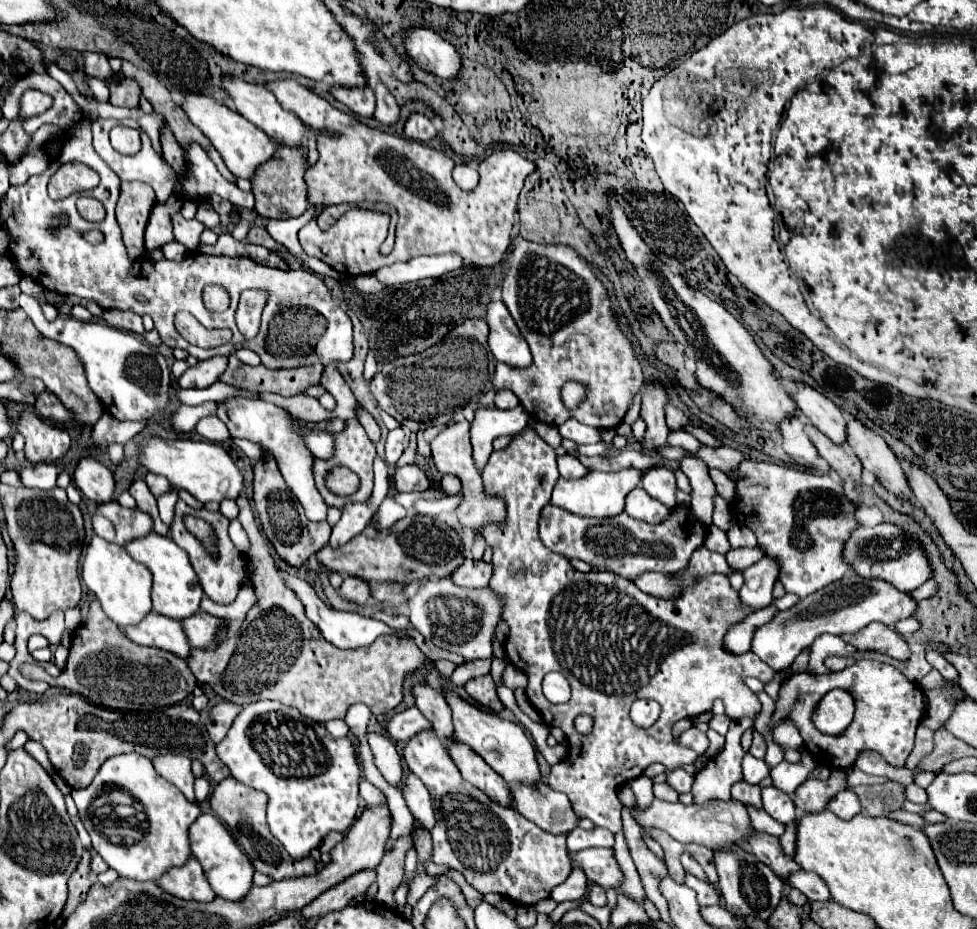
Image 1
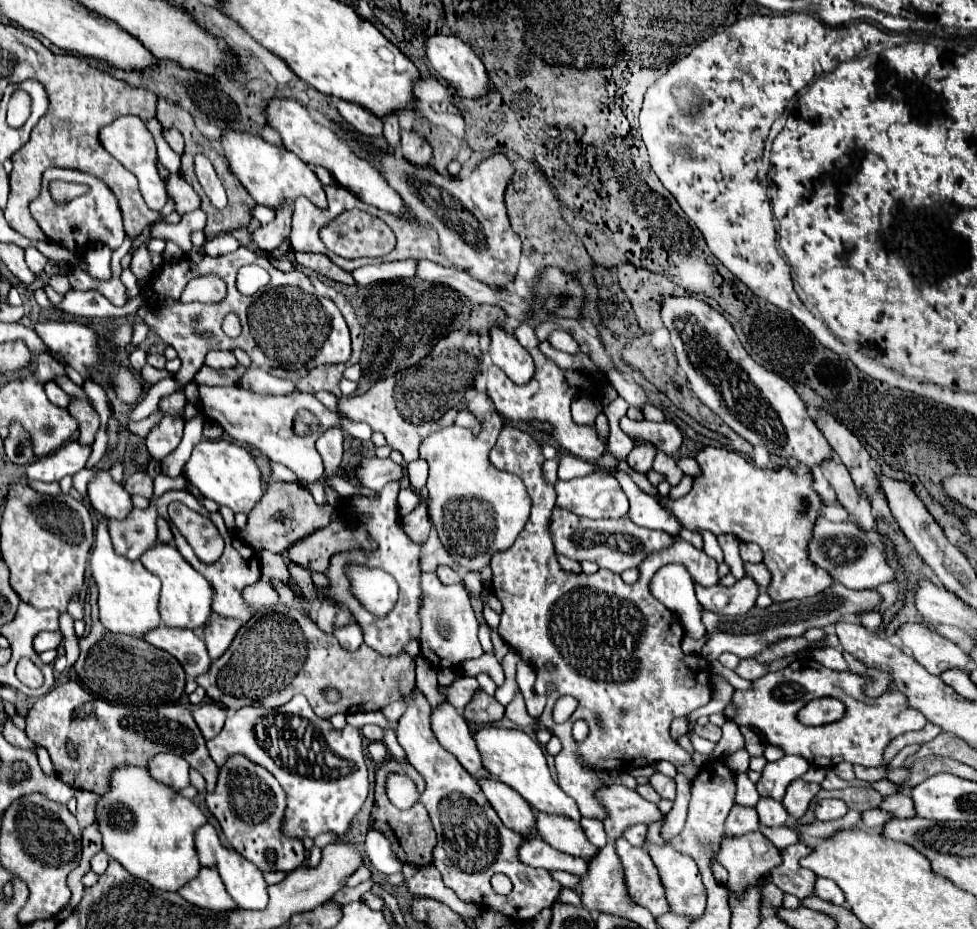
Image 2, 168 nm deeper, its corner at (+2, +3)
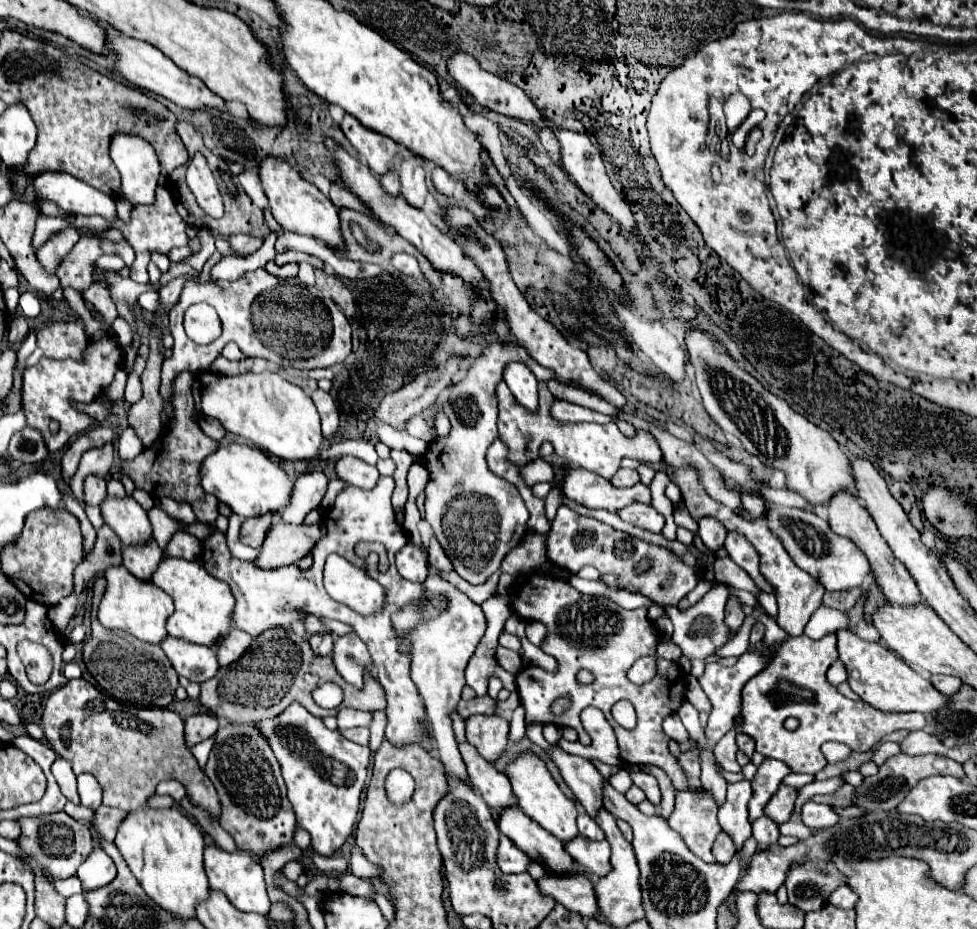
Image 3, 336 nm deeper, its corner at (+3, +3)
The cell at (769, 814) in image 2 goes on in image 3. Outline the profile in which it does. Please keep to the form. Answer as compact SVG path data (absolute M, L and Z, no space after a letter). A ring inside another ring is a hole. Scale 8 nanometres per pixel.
M759 817L755 823L753 823L753 837L757 839L759 843L759 849L769 849L769 845L777 843L779 839L779 829L777 829L777 823L773 823L769 817Z

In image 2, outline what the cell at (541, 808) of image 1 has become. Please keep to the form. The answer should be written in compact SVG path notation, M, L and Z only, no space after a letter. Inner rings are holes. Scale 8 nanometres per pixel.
M534 813L538 835L558 851L592 859L598 849L588 843L580 823L570 817L558 817L558 813Z

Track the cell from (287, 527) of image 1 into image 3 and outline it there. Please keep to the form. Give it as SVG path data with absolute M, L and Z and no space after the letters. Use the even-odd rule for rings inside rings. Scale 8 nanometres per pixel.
M273 513L245 519L243 525L241 525L241 537L239 537L239 539L241 539L245 545L249 545L249 547L259 549L259 547L263 545L263 539L265 539L267 531L269 531L271 517L273 517Z

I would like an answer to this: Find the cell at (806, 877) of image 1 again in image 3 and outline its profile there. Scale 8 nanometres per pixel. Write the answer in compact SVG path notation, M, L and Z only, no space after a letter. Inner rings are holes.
M841 885L839 889L835 889L829 897L829 903L841 909L853 909L857 903L857 893L853 889L849 889L849 885Z

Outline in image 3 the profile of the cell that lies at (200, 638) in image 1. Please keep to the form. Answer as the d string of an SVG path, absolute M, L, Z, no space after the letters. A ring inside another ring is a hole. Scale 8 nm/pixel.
M231 629L231 633L223 641L219 641L219 647L217 647L219 665L227 667L233 661L237 661L249 649L251 643L253 643L253 637L249 633L243 633L239 629Z

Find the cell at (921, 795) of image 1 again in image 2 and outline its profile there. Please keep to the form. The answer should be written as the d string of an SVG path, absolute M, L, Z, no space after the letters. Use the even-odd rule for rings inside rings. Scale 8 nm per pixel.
M882 779L882 781L876 781L876 783L872 783L872 787L874 789L878 789L884 797L888 797L888 795L898 795L898 793L902 793L902 789L896 785L896 783L892 783L892 781L888 781L888 779Z

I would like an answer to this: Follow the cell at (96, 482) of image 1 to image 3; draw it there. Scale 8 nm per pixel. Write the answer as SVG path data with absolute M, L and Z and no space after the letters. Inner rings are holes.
M107 497L101 505L105 523L117 533L123 545L143 545L153 537L147 511L133 501L133 497Z

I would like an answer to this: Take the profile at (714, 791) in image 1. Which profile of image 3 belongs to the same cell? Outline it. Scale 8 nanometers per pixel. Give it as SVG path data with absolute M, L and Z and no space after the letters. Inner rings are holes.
M679 791L675 811L667 823L683 837L689 851L693 851L699 859L713 863L711 847L721 827L717 823L717 805L707 791L701 795Z

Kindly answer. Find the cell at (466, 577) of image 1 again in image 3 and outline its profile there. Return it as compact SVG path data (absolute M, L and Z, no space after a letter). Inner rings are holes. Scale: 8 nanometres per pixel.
M431 537L431 543L429 543L427 553L429 553L429 563L431 563L433 567L437 567L437 569L441 569L441 571L451 571L451 569L453 569L449 557L445 557L445 551L441 549L441 545L439 545L439 541L437 541L435 537Z

